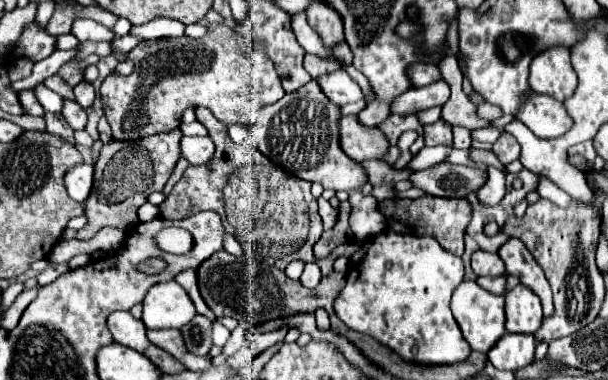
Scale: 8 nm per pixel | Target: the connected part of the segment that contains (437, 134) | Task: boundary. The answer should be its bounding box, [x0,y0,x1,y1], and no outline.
[425,121,453,145]

